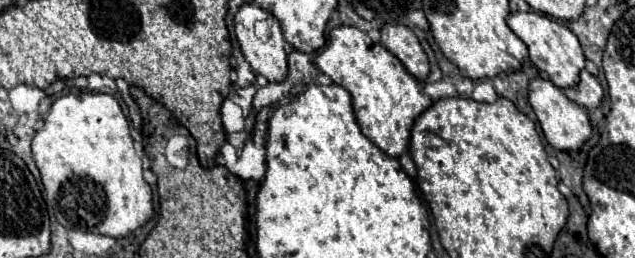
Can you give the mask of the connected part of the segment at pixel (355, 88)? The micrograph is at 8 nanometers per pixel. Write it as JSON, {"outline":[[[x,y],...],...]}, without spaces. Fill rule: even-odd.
{"outline":[[[341,25],[331,31],[327,47],[315,57],[315,65],[351,93],[353,111],[365,137],[395,159],[409,149],[411,127],[433,101],[423,93],[423,85],[391,51],[373,43],[367,33]]]}

